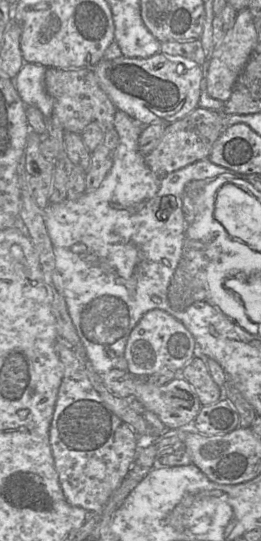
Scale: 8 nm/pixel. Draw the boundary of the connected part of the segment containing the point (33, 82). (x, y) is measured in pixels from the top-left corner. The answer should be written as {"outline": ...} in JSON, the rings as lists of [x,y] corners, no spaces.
{"outline":[[[24,63],[16,77],[16,90],[26,106],[38,108],[45,119],[52,116],[53,101],[48,95],[44,77],[47,67],[40,64]]]}

